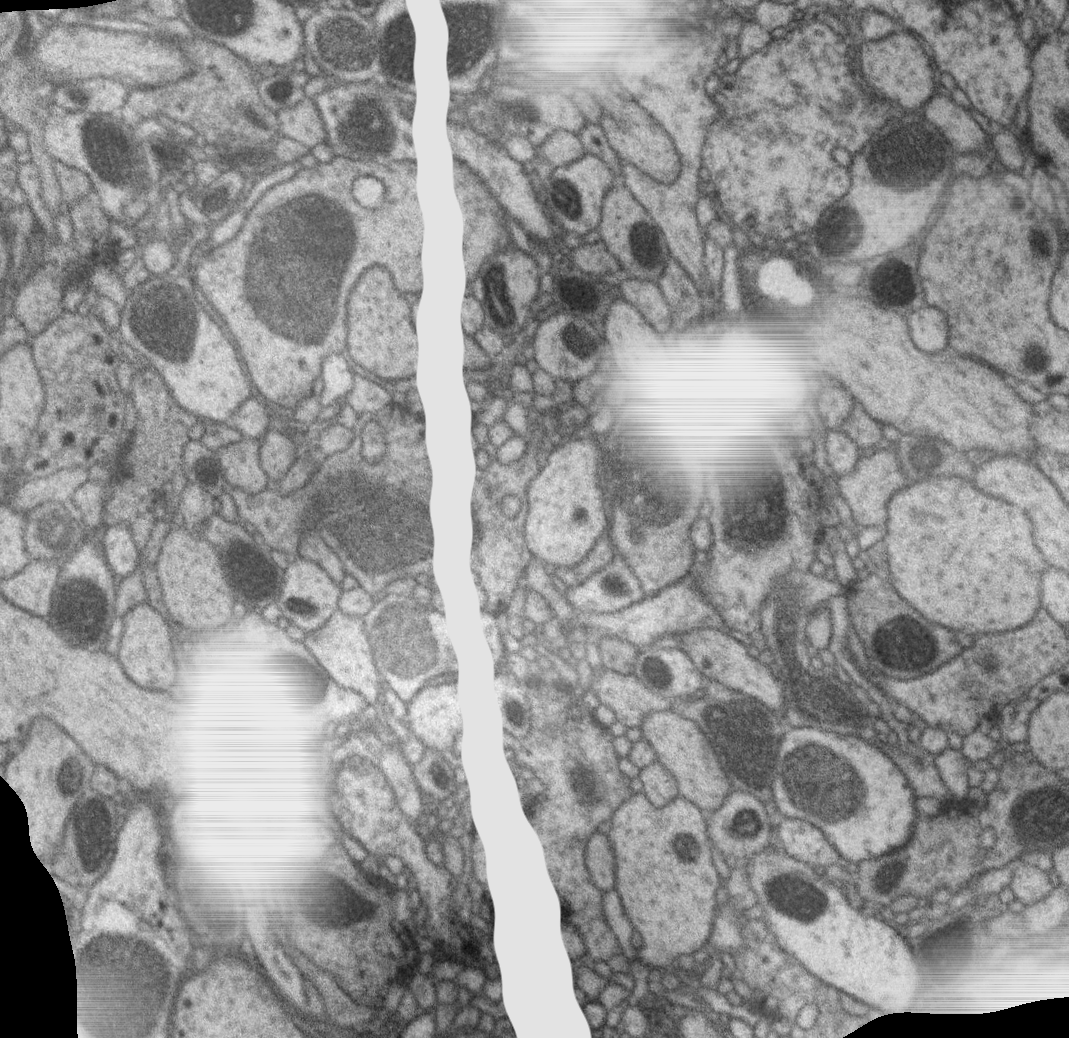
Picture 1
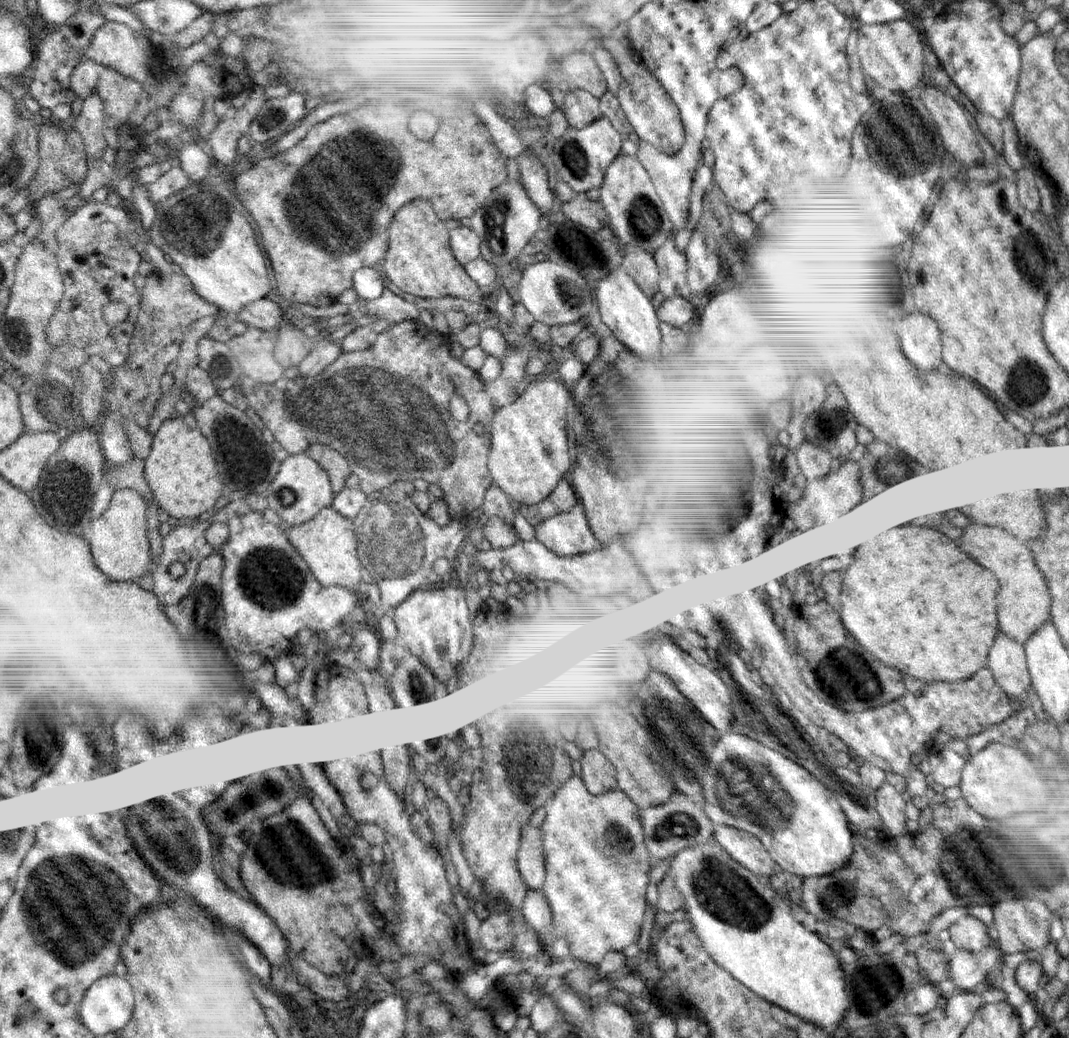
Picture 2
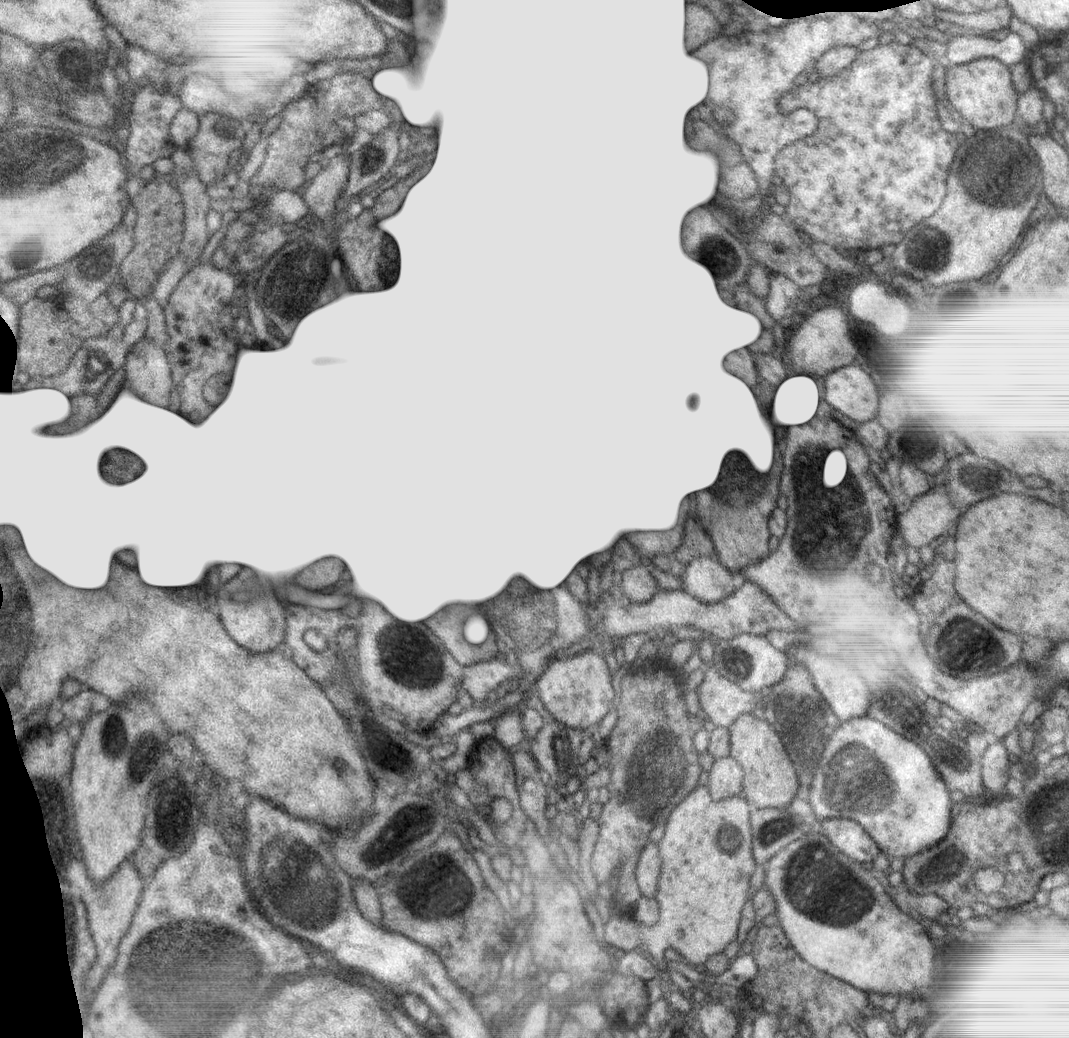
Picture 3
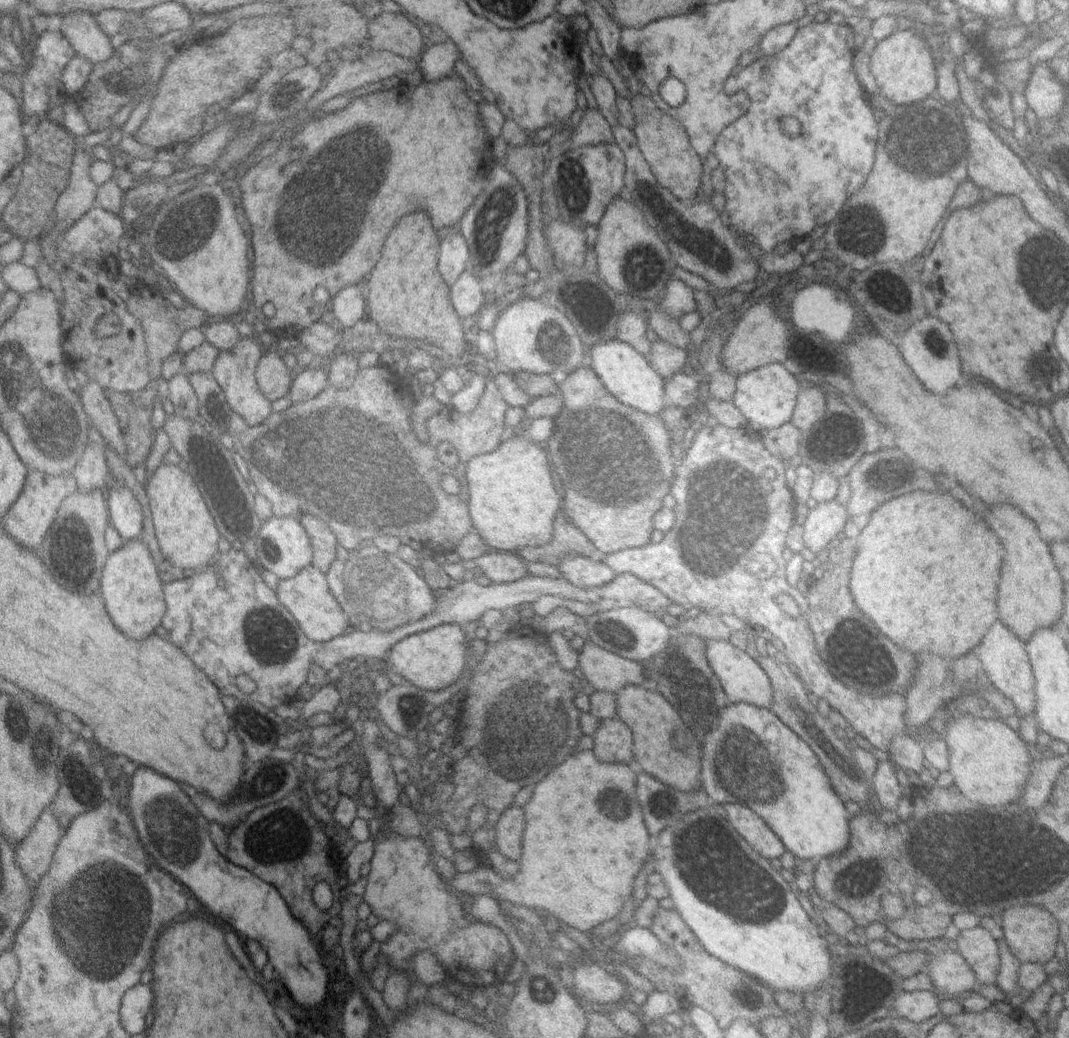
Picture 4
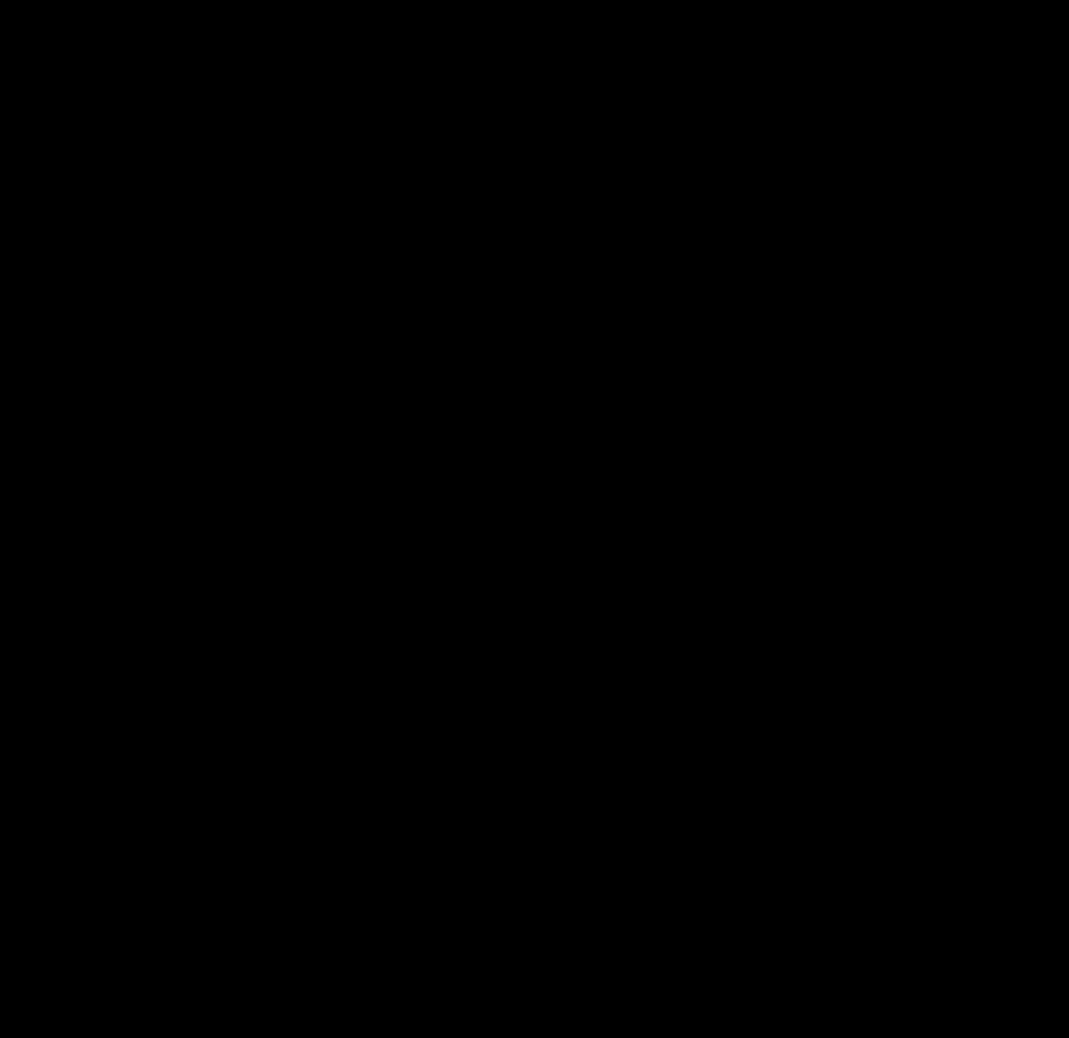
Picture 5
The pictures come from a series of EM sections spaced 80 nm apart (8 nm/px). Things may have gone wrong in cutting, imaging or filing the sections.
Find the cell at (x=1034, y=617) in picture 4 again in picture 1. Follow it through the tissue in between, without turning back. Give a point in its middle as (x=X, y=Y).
(x=1058, y=533)

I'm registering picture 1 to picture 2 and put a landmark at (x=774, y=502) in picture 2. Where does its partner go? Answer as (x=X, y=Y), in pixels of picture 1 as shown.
(x=814, y=510)

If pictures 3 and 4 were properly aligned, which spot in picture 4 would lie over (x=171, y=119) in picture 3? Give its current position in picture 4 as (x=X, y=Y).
(x=65, y=72)

